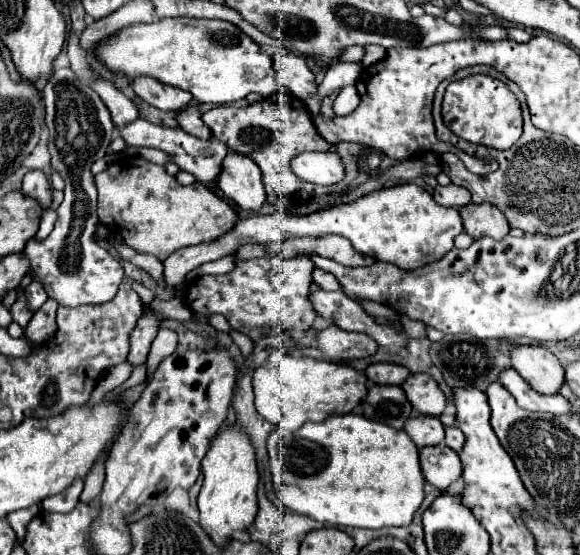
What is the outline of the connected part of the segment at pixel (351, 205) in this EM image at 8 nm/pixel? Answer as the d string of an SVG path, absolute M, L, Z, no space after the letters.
M409 182L409 184L397 184L391 188L381 188L375 192L369 192L353 202L339 204L327 210L319 210L309 216L287 216L283 212L267 214L267 216L253 216L247 220L241 220L235 224L233 230L225 232L217 240L203 242L197 246L187 246L177 252L173 252L165 262L163 278L167 284L173 284L175 288L185 282L185 276L205 264L219 258L225 258L229 254L235 254L243 244L269 244L269 242L281 242L289 236L323 236L323 234L339 234L351 240L353 248L373 256L375 260L391 262L399 268L417 268L431 260L439 260L439 256L447 254L455 244L455 236L463 232L461 216L455 208L441 206L433 200L433 196Z

